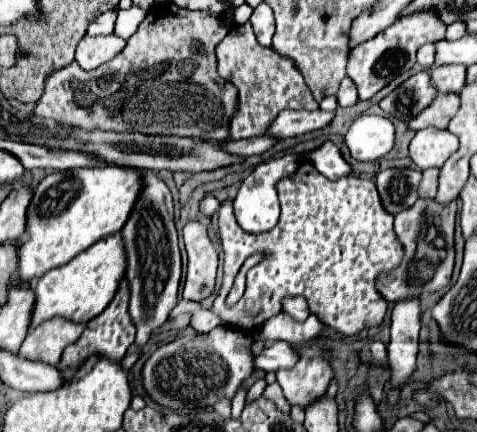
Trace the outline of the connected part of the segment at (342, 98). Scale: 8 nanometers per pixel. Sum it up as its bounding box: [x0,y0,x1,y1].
[336,77,358,107]

